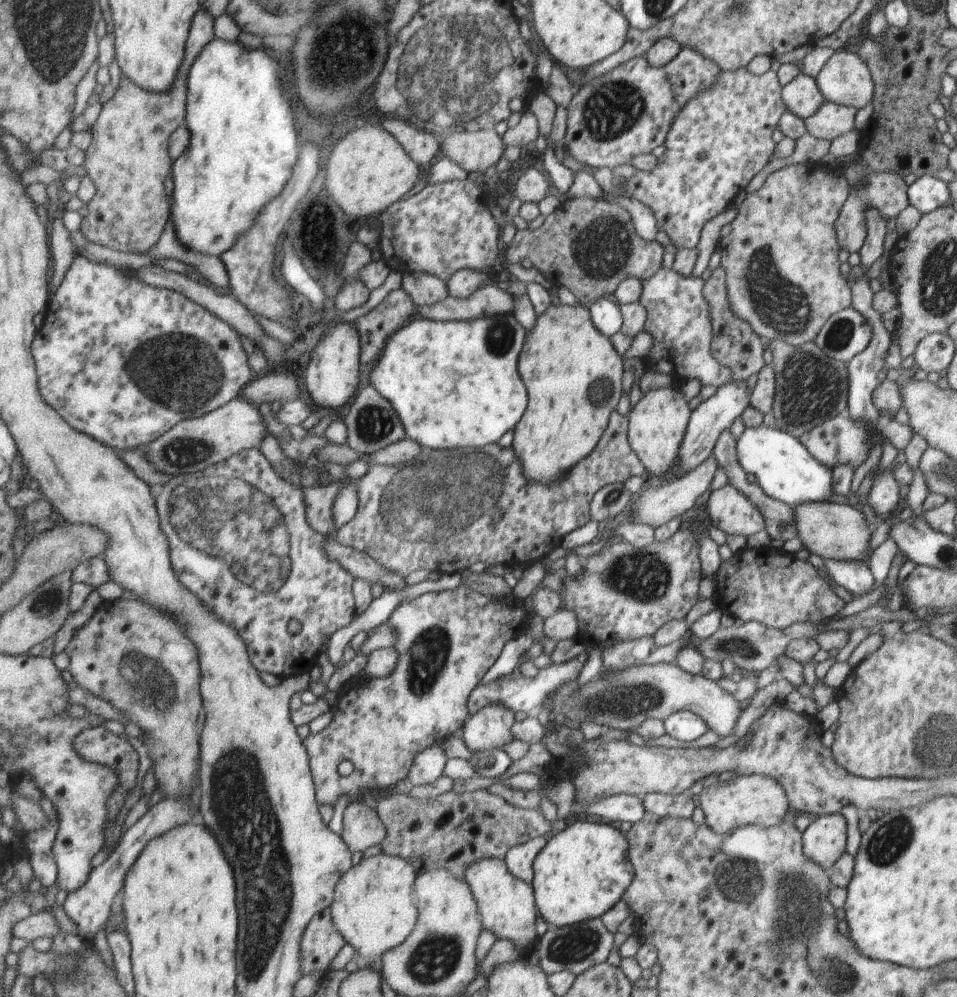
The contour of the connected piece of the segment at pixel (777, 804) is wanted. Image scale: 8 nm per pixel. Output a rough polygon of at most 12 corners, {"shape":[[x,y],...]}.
{"shape":[[736,775],[702,788],[718,835],[782,823],[786,792],[773,778]]}

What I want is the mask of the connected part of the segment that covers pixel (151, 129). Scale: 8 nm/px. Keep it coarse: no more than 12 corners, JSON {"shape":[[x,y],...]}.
{"shape":[[195,18],[171,92],[124,76],[92,128],[97,194],[80,230],[149,252],[169,223],[170,140],[186,124],[189,68],[215,40]]}

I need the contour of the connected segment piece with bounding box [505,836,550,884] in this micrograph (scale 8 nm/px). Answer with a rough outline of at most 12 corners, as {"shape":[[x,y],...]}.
{"shape":[[550,840],[516,845],[506,855],[510,872],[532,884],[534,863]]}

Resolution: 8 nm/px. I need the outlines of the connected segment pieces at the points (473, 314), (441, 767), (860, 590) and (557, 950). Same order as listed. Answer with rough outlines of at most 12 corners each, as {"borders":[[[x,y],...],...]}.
{"borders":[[[492,284],[467,300],[417,309],[435,321],[511,316],[513,295]],[[439,741],[415,760],[412,787],[435,784],[448,758]],[[861,560],[823,561],[831,583],[853,596],[865,595],[874,583]],[[599,917],[550,927],[539,940],[548,976],[605,962],[613,934]]]}

